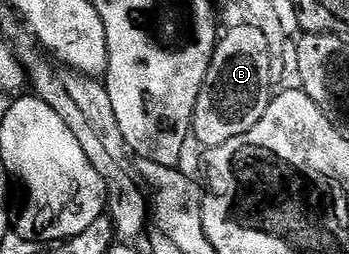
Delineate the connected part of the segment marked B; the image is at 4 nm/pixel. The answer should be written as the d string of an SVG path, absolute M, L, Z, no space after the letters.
M249 24L234 26L218 39L200 96L196 100L194 121L192 123L193 141L198 141L202 148L219 146L232 136L248 132L264 116L272 97L270 81L270 49L264 32Z

